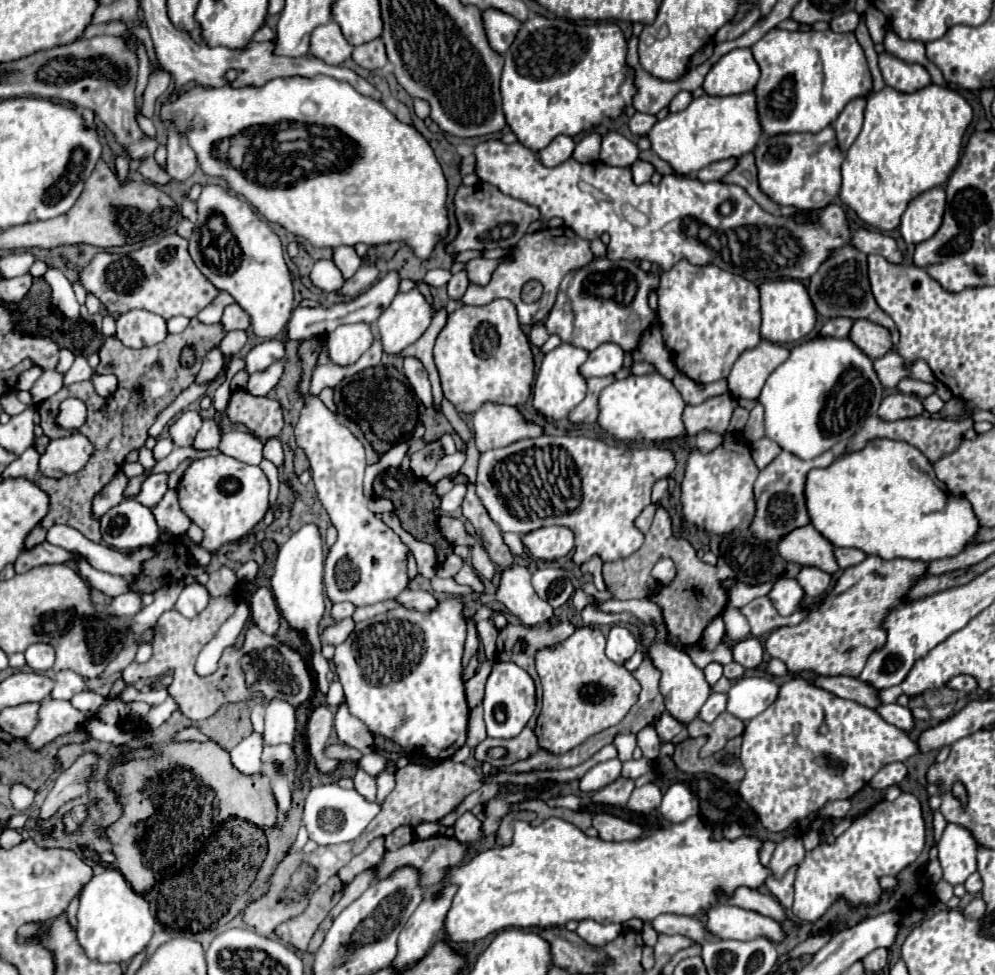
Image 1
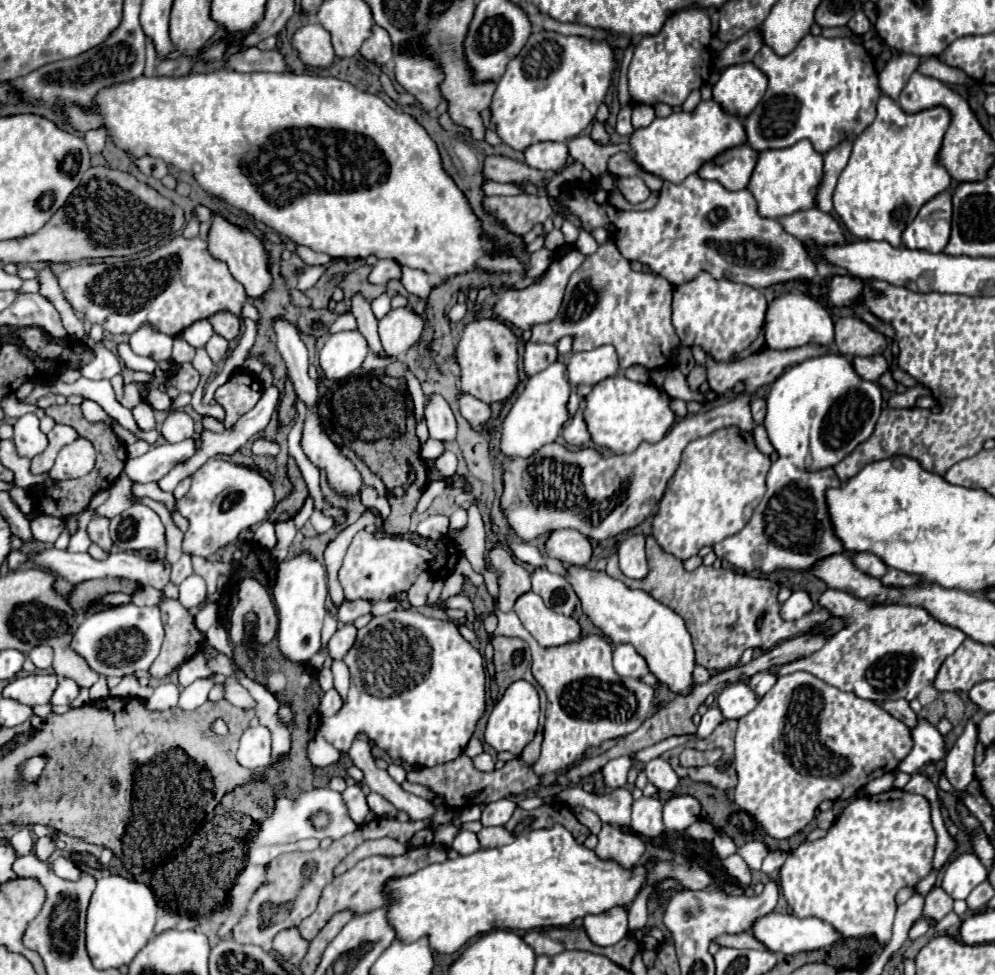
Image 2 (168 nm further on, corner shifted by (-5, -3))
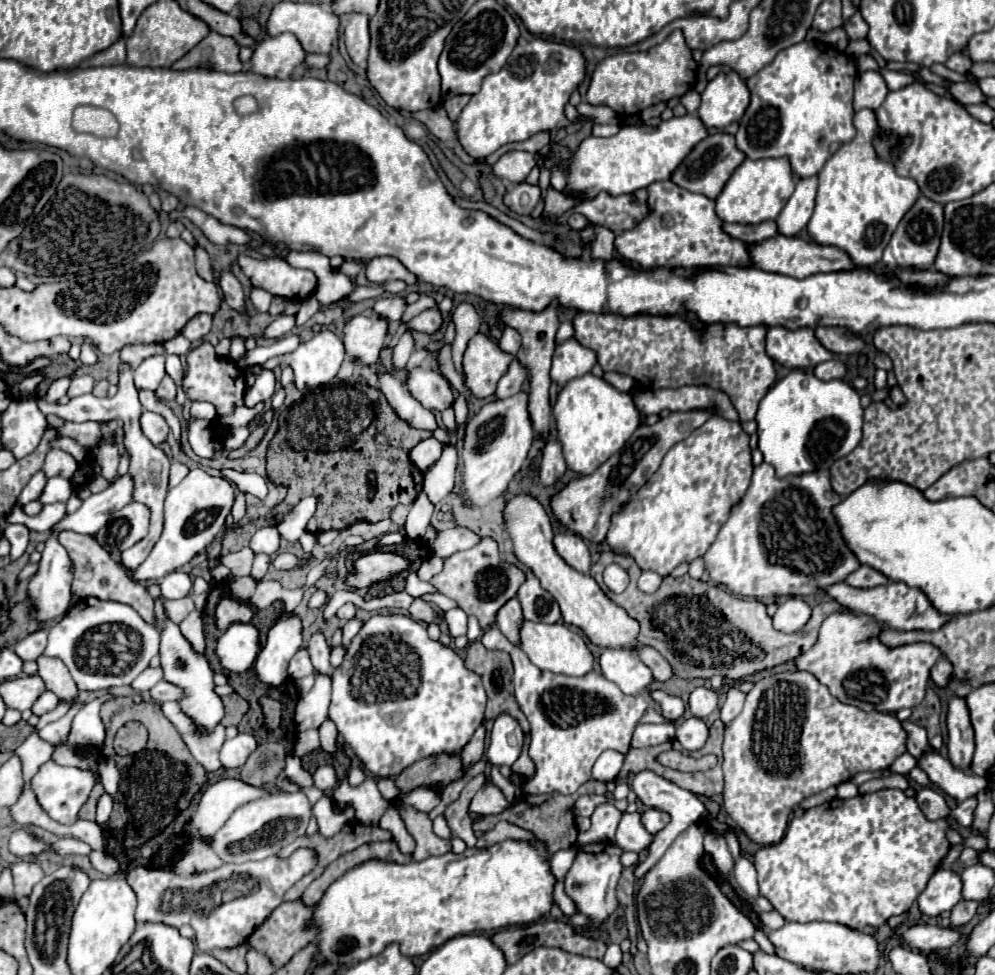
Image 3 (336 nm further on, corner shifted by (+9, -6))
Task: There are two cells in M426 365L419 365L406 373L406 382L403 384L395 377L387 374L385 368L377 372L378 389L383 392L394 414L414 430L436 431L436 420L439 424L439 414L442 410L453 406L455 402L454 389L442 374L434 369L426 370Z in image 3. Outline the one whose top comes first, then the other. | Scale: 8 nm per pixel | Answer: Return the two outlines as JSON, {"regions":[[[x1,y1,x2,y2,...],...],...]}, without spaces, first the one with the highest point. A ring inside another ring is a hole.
{"regions":[[[419,365,405,372,404,389,414,399,419,400,424,408,439,415,448,406,453,406,454,389,437,369,432,372,432,370,426,370,426,367,426,365]],[[382,367,381,370,377,372,378,378,378,389,383,392,390,408,394,411,394,414,407,424,407,427,413,428,414,430,426,430,426,431,436,431,436,420,439,424,439,416,436,412,424,408,419,400,414,399,406,389,404,385,395,377,387,374,385,368]]]}

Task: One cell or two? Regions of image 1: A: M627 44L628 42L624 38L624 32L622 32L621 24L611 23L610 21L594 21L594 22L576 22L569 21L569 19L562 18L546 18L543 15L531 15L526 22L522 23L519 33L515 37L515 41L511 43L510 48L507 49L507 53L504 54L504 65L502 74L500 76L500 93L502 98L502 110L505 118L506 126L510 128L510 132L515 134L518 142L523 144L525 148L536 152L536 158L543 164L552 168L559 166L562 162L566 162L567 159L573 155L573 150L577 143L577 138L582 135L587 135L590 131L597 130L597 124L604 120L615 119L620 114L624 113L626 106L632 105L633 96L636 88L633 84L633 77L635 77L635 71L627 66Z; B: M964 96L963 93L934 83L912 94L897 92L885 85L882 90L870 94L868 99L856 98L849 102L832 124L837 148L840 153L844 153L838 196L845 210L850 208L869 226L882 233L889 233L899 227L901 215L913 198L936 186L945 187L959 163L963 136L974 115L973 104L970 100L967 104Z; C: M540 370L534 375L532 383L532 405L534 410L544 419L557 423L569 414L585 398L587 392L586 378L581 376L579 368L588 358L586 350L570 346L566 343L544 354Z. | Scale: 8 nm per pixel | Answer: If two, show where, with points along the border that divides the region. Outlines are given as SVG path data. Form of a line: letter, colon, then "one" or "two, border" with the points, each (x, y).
A: two, border (575, 139), (572, 136), (560, 134), (536, 152)
B: two, border (866, 99), (862, 125), (845, 153)
C: one

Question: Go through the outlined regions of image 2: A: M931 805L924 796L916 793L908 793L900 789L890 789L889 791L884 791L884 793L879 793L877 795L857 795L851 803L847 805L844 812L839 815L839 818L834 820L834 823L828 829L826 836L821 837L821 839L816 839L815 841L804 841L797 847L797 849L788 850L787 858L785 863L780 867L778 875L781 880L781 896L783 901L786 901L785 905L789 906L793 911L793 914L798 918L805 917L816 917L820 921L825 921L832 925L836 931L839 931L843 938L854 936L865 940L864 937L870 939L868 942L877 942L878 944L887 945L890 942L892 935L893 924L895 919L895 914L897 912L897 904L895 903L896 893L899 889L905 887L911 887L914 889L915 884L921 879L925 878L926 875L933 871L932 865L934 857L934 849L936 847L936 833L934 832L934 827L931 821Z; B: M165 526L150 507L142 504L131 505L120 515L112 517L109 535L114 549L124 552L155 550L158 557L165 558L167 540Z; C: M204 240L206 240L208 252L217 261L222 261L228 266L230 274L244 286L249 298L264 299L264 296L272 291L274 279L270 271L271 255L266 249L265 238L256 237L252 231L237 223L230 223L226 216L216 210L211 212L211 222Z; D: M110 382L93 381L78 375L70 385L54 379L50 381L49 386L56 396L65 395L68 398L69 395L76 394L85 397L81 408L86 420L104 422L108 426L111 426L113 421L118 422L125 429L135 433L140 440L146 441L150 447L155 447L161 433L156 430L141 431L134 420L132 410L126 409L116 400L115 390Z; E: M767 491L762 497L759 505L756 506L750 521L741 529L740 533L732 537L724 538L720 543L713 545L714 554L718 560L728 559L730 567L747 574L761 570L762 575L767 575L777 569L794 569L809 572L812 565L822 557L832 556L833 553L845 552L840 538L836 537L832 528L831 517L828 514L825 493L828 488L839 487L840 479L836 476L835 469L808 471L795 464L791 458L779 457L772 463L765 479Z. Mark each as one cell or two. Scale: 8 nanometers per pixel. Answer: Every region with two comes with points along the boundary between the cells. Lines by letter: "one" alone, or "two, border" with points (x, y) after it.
A: one
B: one
C: one
D: two, border (85, 399), (93, 400), (113, 420)
E: one

